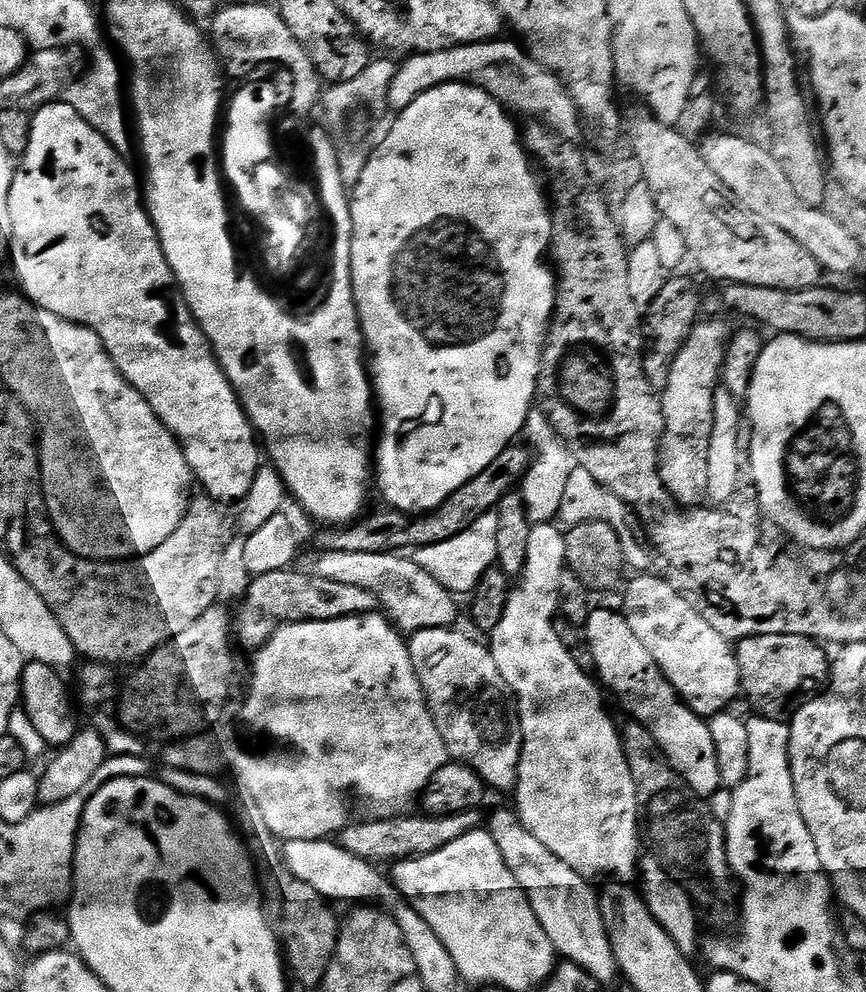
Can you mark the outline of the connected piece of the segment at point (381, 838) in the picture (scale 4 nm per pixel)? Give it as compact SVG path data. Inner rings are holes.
M466 810L462 814L449 816L388 816L385 820L360 820L345 824L344 829L338 833L338 842L350 854L368 860L377 866L388 866L397 860L413 860L415 856L434 854L434 850L442 850L442 846L450 846L462 834L470 834L485 823L486 816L483 811Z

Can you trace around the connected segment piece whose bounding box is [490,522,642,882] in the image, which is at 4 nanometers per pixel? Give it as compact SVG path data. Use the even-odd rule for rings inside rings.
M552 522L533 523L524 570L518 577L520 585L509 591L506 614L502 614L502 622L498 622L490 634L492 657L498 662L498 670L514 697L520 718L522 743L514 811L526 830L530 830L550 854L562 858L570 870L578 870L585 880L592 882L595 876L612 876L608 878L628 882L632 875L632 879L637 875L642 859L642 802L620 742L620 728L604 709L601 685L584 673L583 666L572 657L556 629L560 592L566 583L567 568L564 532Z

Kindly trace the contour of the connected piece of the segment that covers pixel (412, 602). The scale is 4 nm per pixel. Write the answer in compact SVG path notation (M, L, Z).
M320 551L307 554L299 561L299 569L307 576L329 579L332 582L349 583L350 586L359 586L364 590L370 590L374 594L377 605L382 609L383 615L392 621L393 625L401 633L411 634L430 630L431 628L451 628L456 620L457 597L428 571L423 570L414 558L404 557L407 555L393 552L363 552L354 551Z

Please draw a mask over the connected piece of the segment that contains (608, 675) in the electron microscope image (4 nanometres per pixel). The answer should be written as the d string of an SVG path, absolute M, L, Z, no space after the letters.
M593 611L589 615L586 625L588 648L592 651L592 660L596 663L597 670L600 671L601 677L599 676L599 679L602 681L603 687L607 691L609 688L624 703L625 710L632 715L629 717L634 718L635 723L650 730L650 734L656 739L656 744L664 754L664 759L683 778L689 789L701 798L711 798L716 791L722 788L722 785L720 782L720 763L718 762L718 754L714 750L714 738L708 729L708 720L699 716L694 710L690 710L687 704L681 700L680 695L672 689L671 682L664 676L656 659L652 657L652 652L630 626L628 617L619 611L616 612Z

